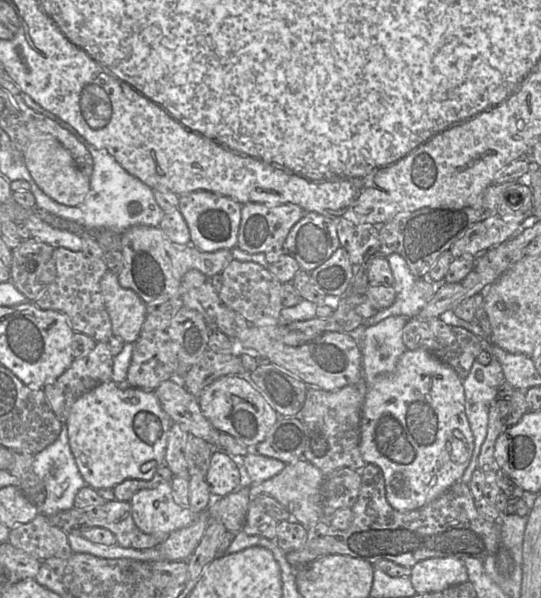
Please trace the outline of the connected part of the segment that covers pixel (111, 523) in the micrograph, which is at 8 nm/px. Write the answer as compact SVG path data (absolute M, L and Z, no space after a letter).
M117 500L106 501L103 505L93 508L71 508L70 510L62 511L52 516L47 516L47 520L51 525L59 528L66 534L80 534L82 531L93 527L108 529L115 535L117 544L121 547L132 548L135 550L157 548L165 538L152 536L142 532L133 521L130 503Z

